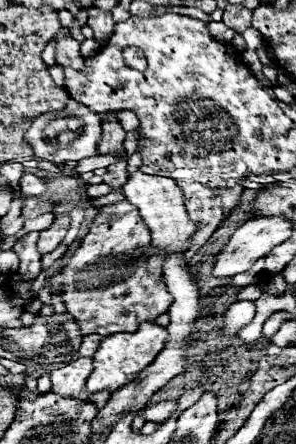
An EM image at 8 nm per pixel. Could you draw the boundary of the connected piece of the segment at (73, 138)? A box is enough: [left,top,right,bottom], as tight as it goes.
[25,98,101,166]

